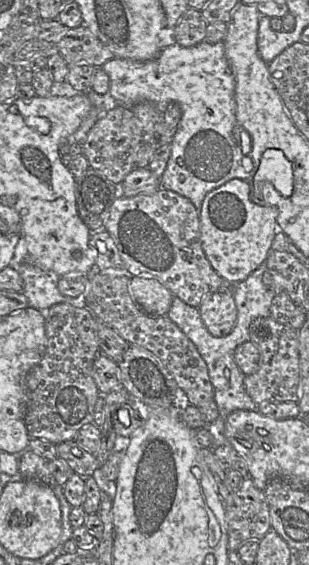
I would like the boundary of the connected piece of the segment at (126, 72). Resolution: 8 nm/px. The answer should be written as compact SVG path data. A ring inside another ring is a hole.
M202 41L192 47L182 47L177 43L173 43L163 48L155 59L149 61L136 61L131 59L120 59L113 57L112 59L104 63L102 69L108 74L110 79L109 94L114 98L114 100L119 106L125 106L130 108L142 102L153 102L161 105L167 105L169 103L174 102L180 106L182 112L181 119L171 143L170 158L160 178L160 185L162 188L166 190L171 190L181 196L184 196L193 203L197 210L199 210L206 194L212 191L213 189L218 188L226 182L235 178L242 180L246 180L248 178L250 168L250 157L244 156L241 149L241 145L236 144L234 141L234 127L236 125L237 120L237 110L235 101L235 78L225 54L224 42L211 44Z

